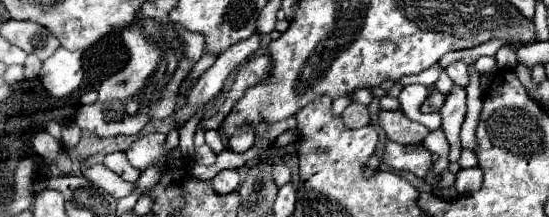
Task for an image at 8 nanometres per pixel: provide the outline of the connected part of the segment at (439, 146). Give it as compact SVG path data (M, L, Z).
M441 129L431 131L431 133L425 137L423 145L425 145L425 149L429 149L431 153L437 153L439 159L447 159L447 155L449 155L449 143L447 143L445 133L443 133Z

